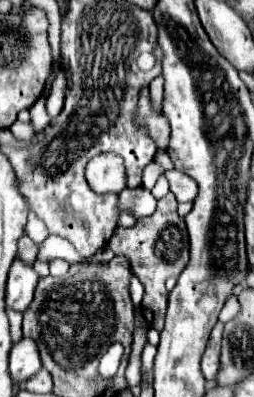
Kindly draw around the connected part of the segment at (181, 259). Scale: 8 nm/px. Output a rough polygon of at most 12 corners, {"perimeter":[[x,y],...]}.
{"perimeter":[[174,193],[150,217],[118,227],[108,247],[146,289],[148,325],[164,327],[170,275],[188,263]]}

